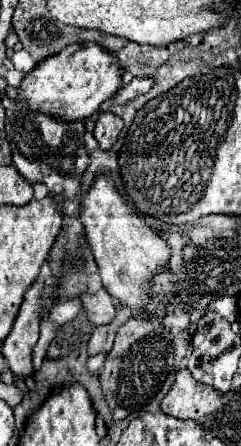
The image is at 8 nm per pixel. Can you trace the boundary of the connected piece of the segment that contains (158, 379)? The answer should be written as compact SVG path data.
M130 317L116 333L114 347L108 351L104 367L100 371L100 385L104 399L114 421L138 415L148 401L162 389L168 373L174 371L174 347L170 333L160 327L160 323L146 323L144 319Z

